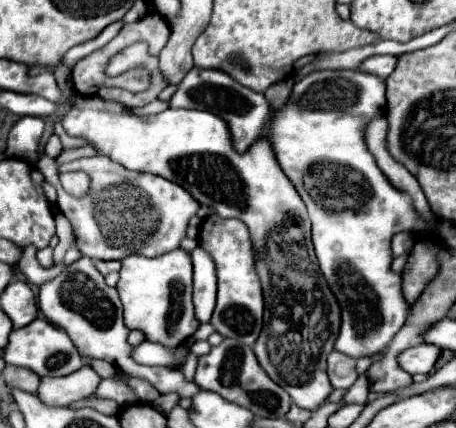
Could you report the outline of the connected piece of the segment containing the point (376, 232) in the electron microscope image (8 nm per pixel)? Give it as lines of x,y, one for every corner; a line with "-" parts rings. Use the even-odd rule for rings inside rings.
194,67
178,85
178,91
170,99
170,107
184,107
184,109
202,109
220,115
230,129
232,145
238,153
246,153
250,145
254,145
260,139
270,141
272,151
276,155
276,161
280,163
280,169
286,177
290,177
292,185
300,193
302,201
308,207
308,217
312,221
312,243
316,249
320,271
324,273
332,293
338,297
342,307
342,327
340,337
336,341
336,351
362,359
382,353
392,337
402,329
406,315
408,315
408,303
404,301
402,293
402,281
428,281
436,273
436,259
432,249
420,245
414,245
404,275
392,271
392,247
390,239
400,231
412,231
420,237
428,237
430,231
436,231
436,223
424,225
418,221
418,215
412,209
412,199
404,195
402,191
394,189
384,173
378,169
372,153
368,151
364,143
364,129
372,120
372,117
386,107
386,85
374,75
362,73
362,71
334,71
334,69
322,69
312,71
300,81
294,83
294,89
288,97
288,101
274,109
264,93
256,93
232,79
222,69
200,69
-
346,167
360,171
360,173
346,173
-
368,307
368,329
362,327
360,321
360,309

